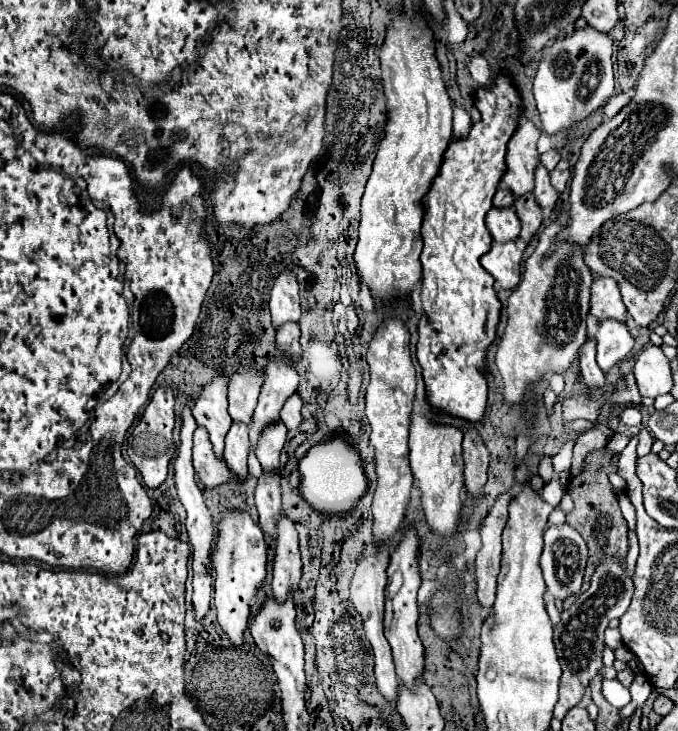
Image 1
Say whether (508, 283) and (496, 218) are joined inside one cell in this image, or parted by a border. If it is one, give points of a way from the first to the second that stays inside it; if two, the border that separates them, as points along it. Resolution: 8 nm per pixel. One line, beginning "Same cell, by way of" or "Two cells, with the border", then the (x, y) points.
Two cells, with the border (494, 242), (500, 244), (506, 242), (515, 242)

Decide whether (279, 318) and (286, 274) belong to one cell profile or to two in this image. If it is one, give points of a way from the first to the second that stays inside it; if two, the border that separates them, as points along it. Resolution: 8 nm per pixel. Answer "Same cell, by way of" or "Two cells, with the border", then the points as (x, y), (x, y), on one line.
Same cell, by way of (276, 305)

